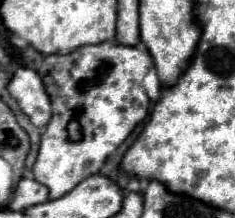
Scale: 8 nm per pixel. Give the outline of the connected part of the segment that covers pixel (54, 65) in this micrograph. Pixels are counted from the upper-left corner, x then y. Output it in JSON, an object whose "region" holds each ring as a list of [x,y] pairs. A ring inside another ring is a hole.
{"region":[[[104,41],[98,45],[84,45],[68,55],[46,55],[44,65],[40,69],[46,93],[52,103],[52,119],[46,125],[46,131],[40,141],[40,153],[34,163],[34,179],[40,181],[50,189],[50,197],[62,197],[64,193],[72,191],[80,181],[84,181],[88,175],[94,175],[102,169],[106,157],[114,153],[124,139],[136,129],[138,123],[142,123],[148,115],[150,99],[144,93],[142,79],[144,75],[154,67],[154,59],[148,49],[140,45],[120,45],[116,41]],[[78,121],[82,137],[70,139],[68,137],[68,123]]]}

